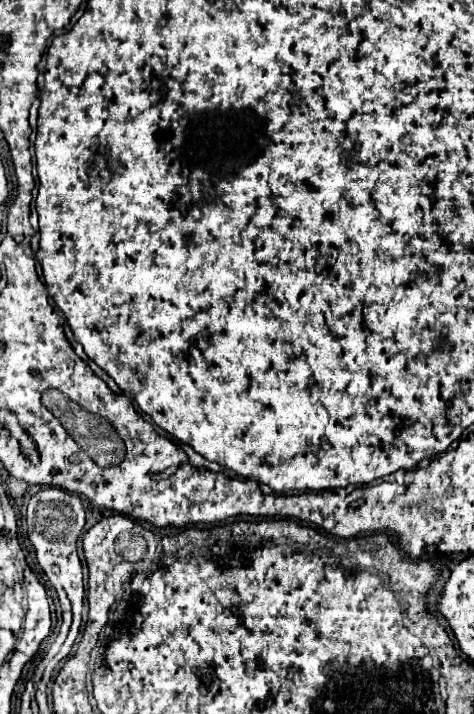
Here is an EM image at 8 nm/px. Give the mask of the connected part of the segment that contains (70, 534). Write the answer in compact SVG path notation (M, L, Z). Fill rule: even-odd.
M46 488L46 490L40 490L38 494L34 494L28 502L28 539L36 556L36 559L32 559L33 562L28 561L28 565L35 572L38 580L50 580L54 585L63 612L70 611L72 604L72 616L74 616L68 638L66 638L62 650L52 658L48 668L56 668L56 664L68 656L68 652L72 650L72 644L78 636L78 630L80 630L84 584L82 584L82 562L78 558L76 542L78 542L78 536L80 536L85 523L86 512L81 496L70 494L66 490Z

